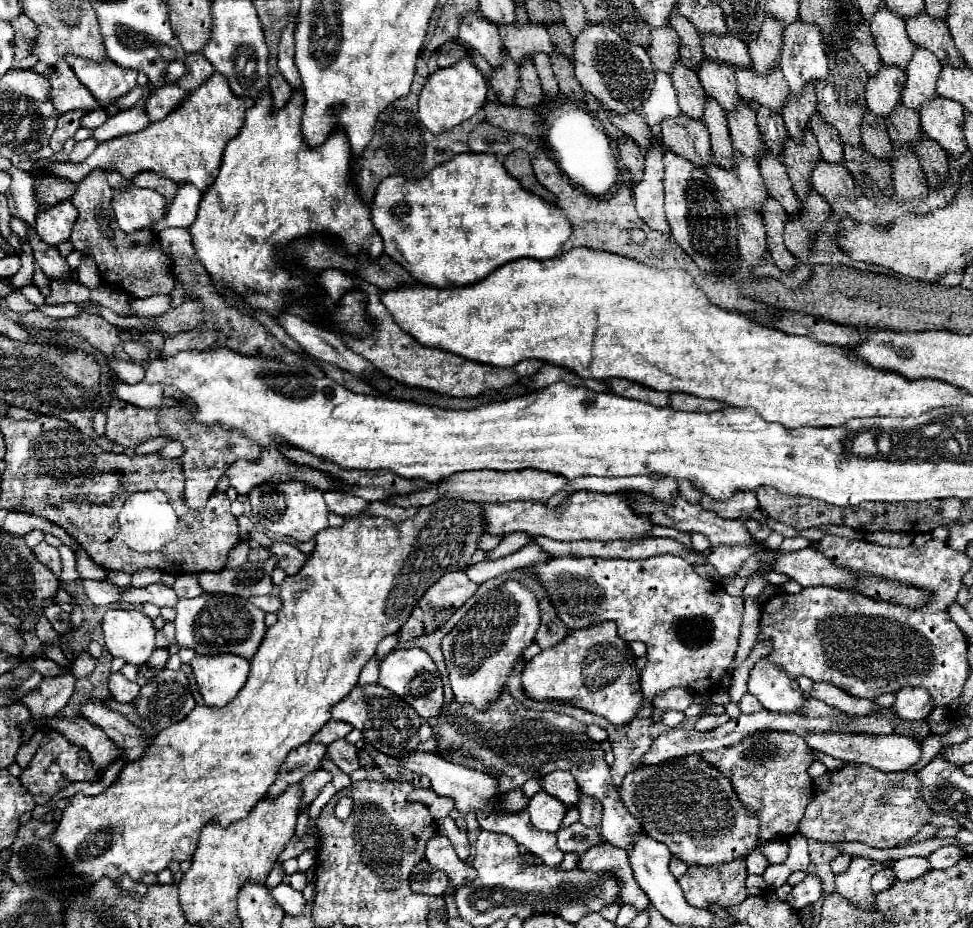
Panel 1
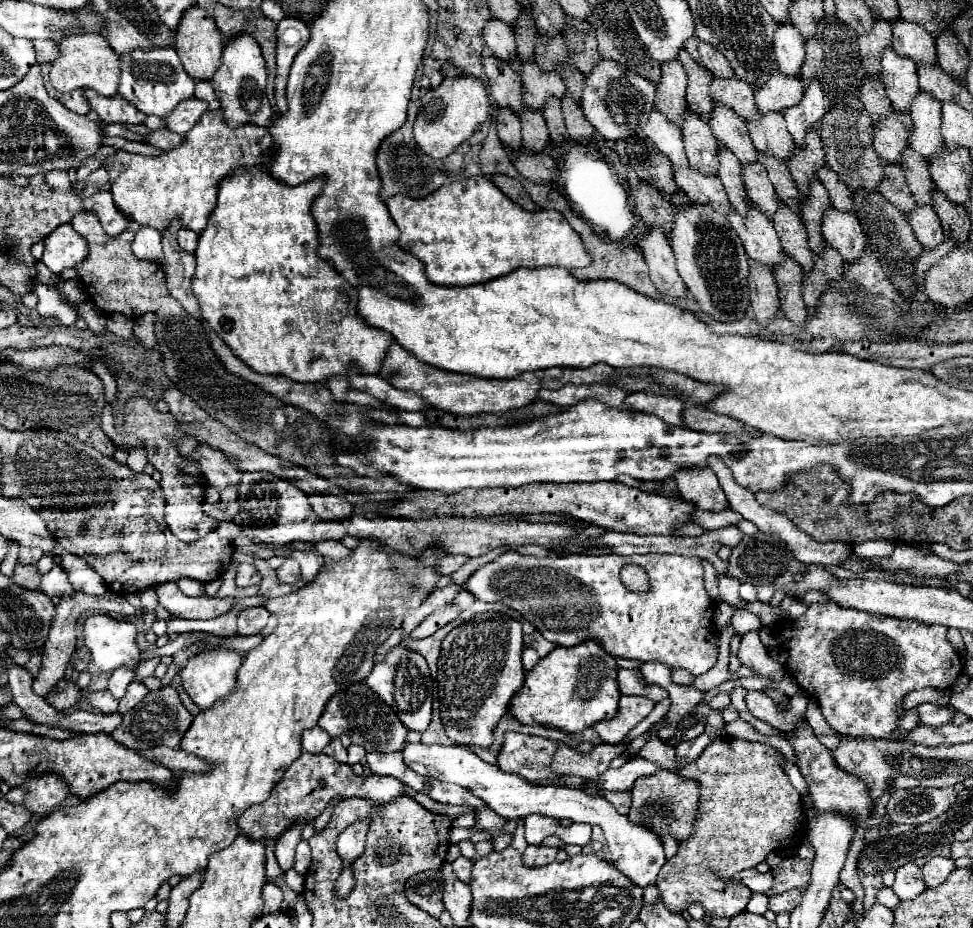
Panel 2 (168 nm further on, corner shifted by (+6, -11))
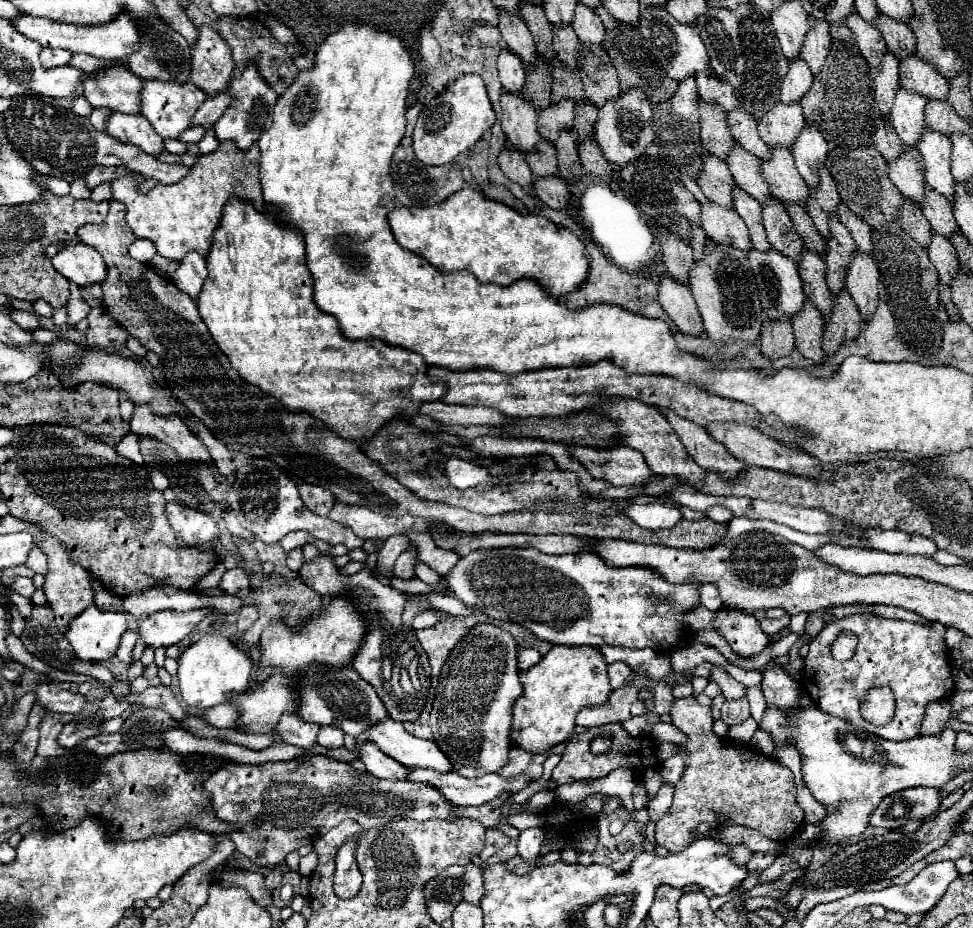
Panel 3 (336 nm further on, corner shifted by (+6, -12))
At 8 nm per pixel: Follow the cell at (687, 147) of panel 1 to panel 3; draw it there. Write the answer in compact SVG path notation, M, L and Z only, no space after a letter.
M714 201L702 203L702 227L706 235L718 243L734 243L734 247L742 251L752 247L746 223L732 207L722 207Z

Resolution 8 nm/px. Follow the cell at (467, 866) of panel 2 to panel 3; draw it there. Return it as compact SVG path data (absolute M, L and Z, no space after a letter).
M472 863L464 865L464 899L474 905L482 899L482 869Z

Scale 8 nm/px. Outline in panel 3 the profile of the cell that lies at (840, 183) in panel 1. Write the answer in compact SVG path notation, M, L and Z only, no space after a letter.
M856 251L850 257L846 267L846 289L854 297L864 319L870 319L878 299L878 267L874 259L862 251Z

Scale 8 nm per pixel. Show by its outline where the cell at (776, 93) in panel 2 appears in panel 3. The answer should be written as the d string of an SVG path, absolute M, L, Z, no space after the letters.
M774 103L774 107L758 121L758 133L768 147L786 145L792 147L798 131L804 125L800 103Z

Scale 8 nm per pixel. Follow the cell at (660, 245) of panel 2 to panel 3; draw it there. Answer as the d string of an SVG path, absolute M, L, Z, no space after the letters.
M670 273L662 275L658 281L658 301L668 313L668 317L678 325L680 331L690 335L702 335L702 319L696 309L696 301L686 283L676 281Z

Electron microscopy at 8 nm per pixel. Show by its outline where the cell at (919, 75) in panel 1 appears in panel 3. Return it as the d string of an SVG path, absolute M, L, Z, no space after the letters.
M930 127L924 129L922 139L918 143L922 153L922 161L926 167L926 183L934 187L938 193L952 199L954 177L950 173L950 139L944 133L938 133Z

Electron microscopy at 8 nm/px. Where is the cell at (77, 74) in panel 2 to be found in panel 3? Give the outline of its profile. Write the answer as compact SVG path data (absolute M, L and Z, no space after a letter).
M122 65L100 69L82 81L84 97L88 99L92 107L106 107L112 111L122 111L122 113L138 113L138 87L142 87L142 79Z

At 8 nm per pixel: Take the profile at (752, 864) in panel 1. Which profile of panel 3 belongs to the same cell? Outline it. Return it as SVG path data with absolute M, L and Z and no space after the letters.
M756 853L754 859L750 859L750 863L746 865L746 869L750 873L762 873L764 869L768 869L774 863L774 855L764 855L764 853Z

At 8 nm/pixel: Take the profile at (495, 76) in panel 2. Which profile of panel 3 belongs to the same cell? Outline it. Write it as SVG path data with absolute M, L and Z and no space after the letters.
M502 91L502 129L512 147L520 151L530 151L538 143L540 135L536 131L536 109L534 103L526 101L522 93Z

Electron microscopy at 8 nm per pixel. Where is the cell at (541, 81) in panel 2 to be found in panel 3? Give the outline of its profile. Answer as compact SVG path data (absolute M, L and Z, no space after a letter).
M562 99L558 103L550 103L538 113L538 131L544 139L554 141L560 129L572 129L574 121L574 103L570 99Z

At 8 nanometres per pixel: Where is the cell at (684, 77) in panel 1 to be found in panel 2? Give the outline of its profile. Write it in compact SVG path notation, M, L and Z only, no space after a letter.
M684 114L684 148L688 162L694 170L706 176L718 174L718 140L710 132L710 126L706 120L702 120L698 114Z

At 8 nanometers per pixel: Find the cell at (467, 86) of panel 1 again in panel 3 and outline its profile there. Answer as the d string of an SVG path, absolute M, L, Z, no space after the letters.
M464 75L450 83L442 93L430 99L418 115L418 123L414 127L414 153L422 163L428 165L446 165L454 161L462 151L470 149L486 129L490 129L496 121L494 109L486 95L486 87L480 75Z

